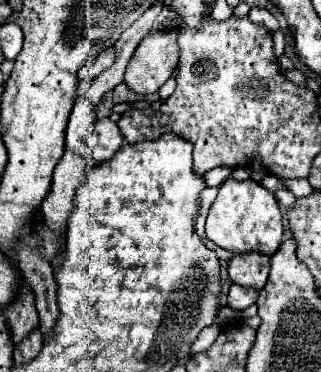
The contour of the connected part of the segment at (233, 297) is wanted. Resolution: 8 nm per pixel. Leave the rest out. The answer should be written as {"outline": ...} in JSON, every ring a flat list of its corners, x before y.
{"outline":[[232,284,228,292,228,306,232,310,244,310,250,304,254,304,256,298,258,298,258,292,250,292,248,288,240,288,238,284]]}

